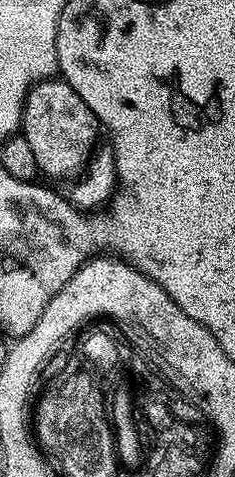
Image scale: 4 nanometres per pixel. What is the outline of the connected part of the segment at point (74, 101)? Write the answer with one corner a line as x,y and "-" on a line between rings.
52,77
35,83
24,101
21,134
33,149
40,172
53,179
71,179
82,176
96,150
95,134
101,128
95,114
73,93
61,77

